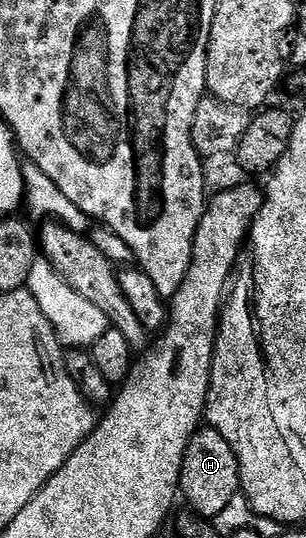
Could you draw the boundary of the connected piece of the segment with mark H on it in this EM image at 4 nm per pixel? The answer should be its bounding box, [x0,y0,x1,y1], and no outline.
[179,428,240,520]

